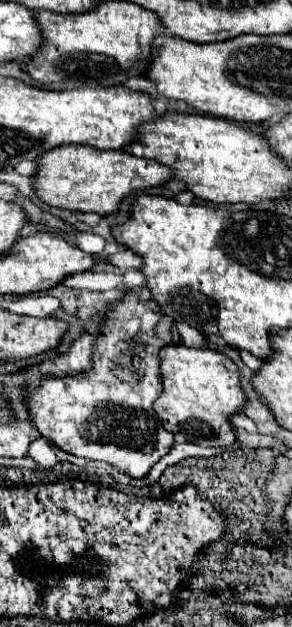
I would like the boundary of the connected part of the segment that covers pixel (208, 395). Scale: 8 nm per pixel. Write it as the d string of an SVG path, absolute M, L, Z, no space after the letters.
M177 343L159 351L159 373L163 391L153 401L153 409L167 431L181 433L185 441L201 447L235 443L229 417L243 409L245 395L239 385L239 369L229 357L209 347L193 349Z

